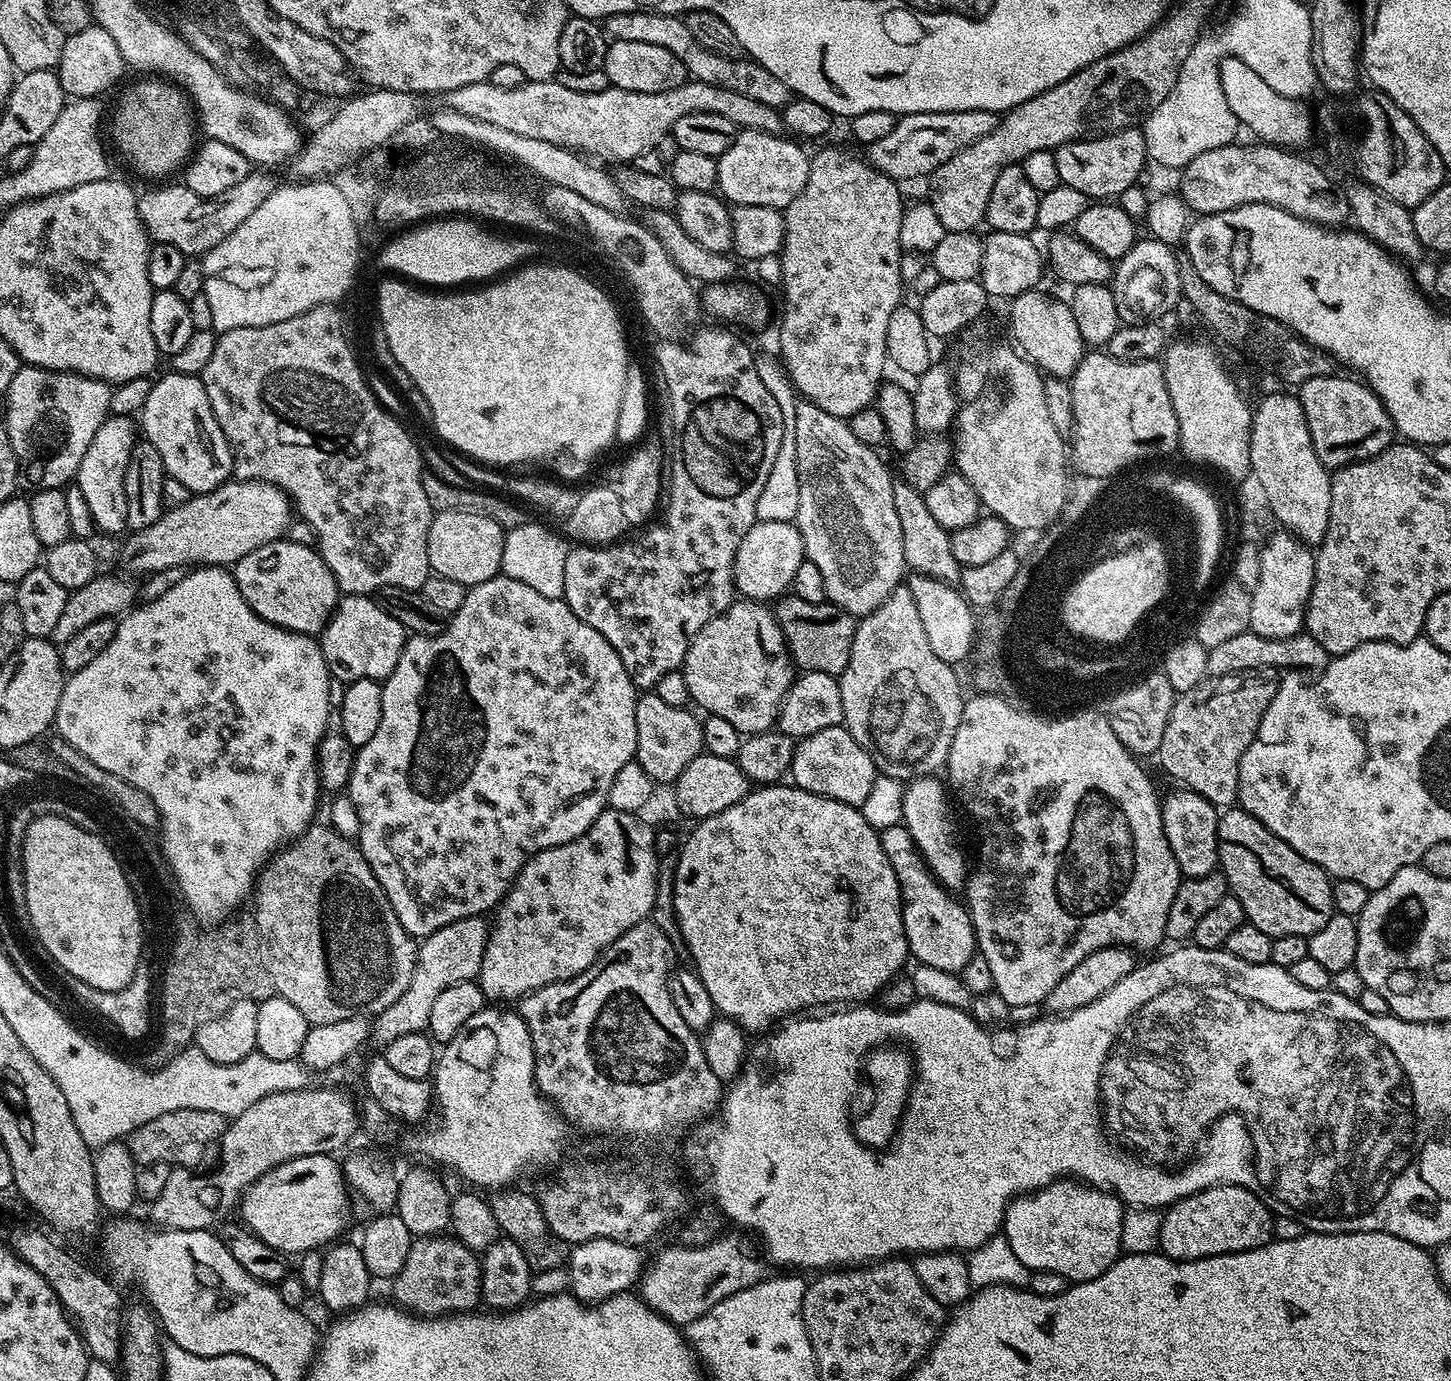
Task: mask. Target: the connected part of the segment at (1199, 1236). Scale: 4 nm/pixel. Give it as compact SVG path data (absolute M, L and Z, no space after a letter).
M1221 1184L1219 1188L1207 1188L1177 1200L1163 1213L1162 1234L1159 1251L1171 1260L1201 1260L1207 1256L1221 1256L1227 1252L1245 1252L1251 1248L1261 1248L1273 1239L1273 1213L1257 1198L1249 1188L1237 1184Z

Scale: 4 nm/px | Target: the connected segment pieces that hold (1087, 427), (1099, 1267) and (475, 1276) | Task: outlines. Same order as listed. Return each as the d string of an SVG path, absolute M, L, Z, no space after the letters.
M1092 350L1085 354L1075 372L1070 377L1070 383L1073 392L1073 428L1070 435L1070 442L1076 445L1077 460L1080 460L1081 468L1085 472L1103 475L1113 472L1113 469L1120 468L1120 465L1131 463L1135 465L1137 462L1144 462L1147 456L1160 456L1163 452L1176 452L1180 443L1180 427L1178 426L1178 418L1173 418L1174 406L1168 403L1168 398L1164 392L1164 385L1161 383L1160 372L1164 369L1163 363L1159 359L1143 360L1142 362L1122 362L1118 358L1109 356L1107 351Z
M1061 1178L1046 1185L1045 1188L1039 1188L1037 1192L1029 1192L1022 1196L1017 1196L1015 1200L1009 1204L1008 1209L1004 1212L1004 1227L1002 1235L1009 1240L1011 1249L1017 1254L1019 1261L1025 1264L1031 1270L1054 1270L1054 1274L1062 1274L1070 1282L1083 1282L1098 1278L1098 1274L1102 1274L1109 1268L1115 1260L1119 1260L1122 1255L1120 1247L1120 1239L1122 1238L1122 1218L1124 1217L1126 1208L1119 1196L1103 1189L1094 1188L1083 1182L1077 1182L1072 1178Z
M455 1235L422 1236L413 1239L406 1266L390 1287L395 1303L418 1316L451 1316L473 1311L481 1303L480 1256L471 1252Z

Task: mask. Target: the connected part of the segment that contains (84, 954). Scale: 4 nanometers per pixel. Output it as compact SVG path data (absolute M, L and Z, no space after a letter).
M46 816L40 817L36 821L30 822L29 829L26 830L24 842L24 876L25 876L25 894L26 906L28 907L30 918L33 922L34 936L40 943L41 949L52 955L52 960L66 972L69 977L81 979L98 990L116 991L122 990L124 986L134 978L135 970L140 964L142 953L146 948L146 925L142 919L139 906L136 904L136 898L132 893L131 886L127 882L124 866L121 864L116 853L112 851L111 845L107 839L97 836L94 833L82 830L82 826L76 826L64 816Z

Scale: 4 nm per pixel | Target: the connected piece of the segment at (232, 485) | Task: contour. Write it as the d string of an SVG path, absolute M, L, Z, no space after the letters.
M229 479L227 484L220 484L214 490L194 494L185 504L161 512L158 522L145 528L135 529L132 537L124 544L120 552L120 564L125 573L154 573L170 567L191 569L193 566L235 566L239 560L246 558L258 546L281 539L288 523L294 519L294 505L288 495L278 486L261 480Z

